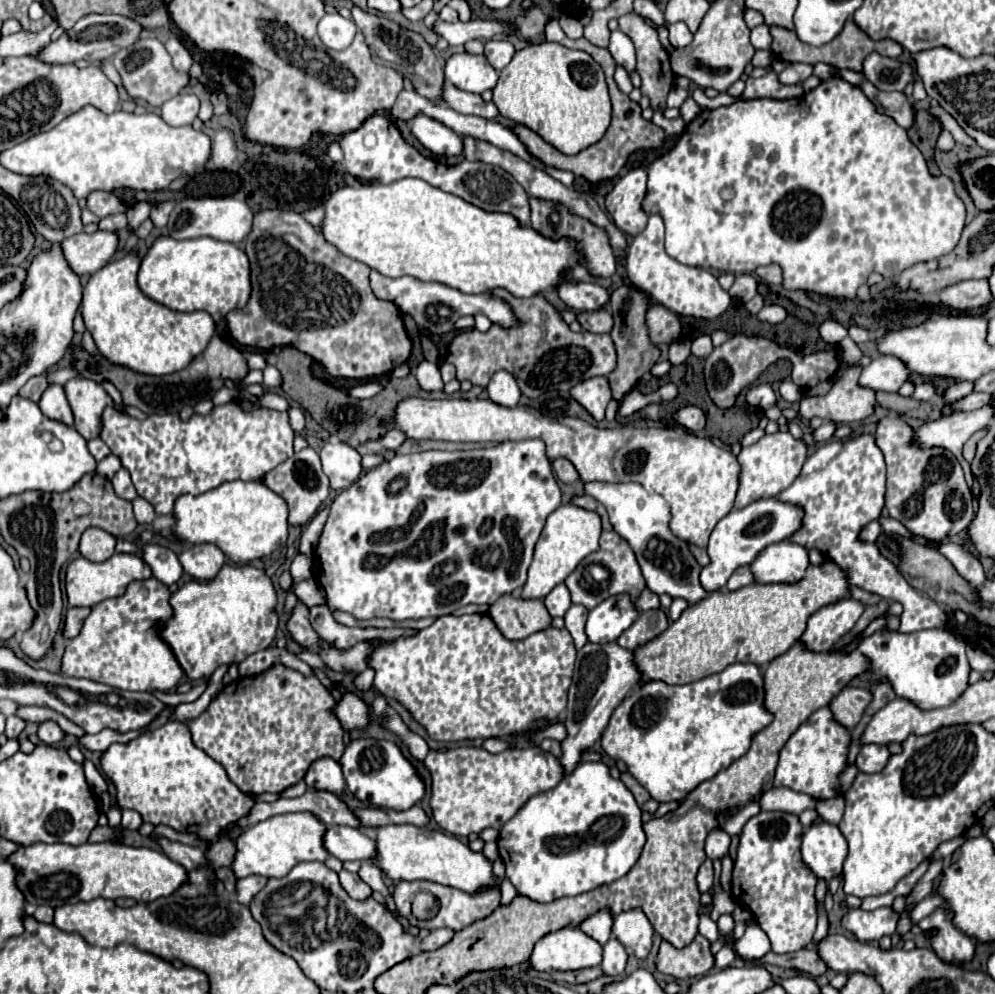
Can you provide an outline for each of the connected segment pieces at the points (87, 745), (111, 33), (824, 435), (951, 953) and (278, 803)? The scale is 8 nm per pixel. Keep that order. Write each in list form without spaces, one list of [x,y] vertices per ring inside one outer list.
[[[100,731],[96,735],[86,733],[78,739],[78,745],[82,745],[88,751],[104,753],[112,743],[128,743],[136,739],[136,735],[140,735],[140,731],[128,731],[128,735],[116,735],[116,731]]]
[[[90,13],[90,15],[84,15],[82,19],[78,19],[74,29],[64,31],[62,37],[58,37],[56,41],[50,41],[48,45],[44,45],[34,57],[40,59],[42,63],[52,63],[52,65],[76,63],[80,59],[96,63],[100,59],[110,59],[112,55],[116,55],[116,51],[136,43],[136,39],[140,39],[142,31],[144,31],[144,27],[140,23],[136,23],[134,19],[128,19],[124,15]]]
[[[824,421],[816,431],[812,431],[812,437],[814,437],[814,441],[818,441],[818,443],[828,441],[832,435],[834,435],[834,423],[832,423],[832,421]]]
[[[936,909],[918,925],[922,931],[932,929],[932,927],[938,929],[938,935],[930,939],[930,945],[936,951],[936,955],[944,959],[944,963],[962,965],[966,961],[972,961],[976,953],[976,943],[968,935],[958,931],[950,919],[952,919],[952,913],[946,913],[944,909]]]
[[[308,789],[302,797],[296,799],[276,799],[272,803],[254,803],[252,811],[238,819],[240,827],[250,827],[258,821],[264,821],[278,813],[294,813],[294,811],[308,811],[316,815],[326,825],[348,825],[348,827],[362,827],[360,821],[354,817],[352,809],[328,791],[314,791]]]

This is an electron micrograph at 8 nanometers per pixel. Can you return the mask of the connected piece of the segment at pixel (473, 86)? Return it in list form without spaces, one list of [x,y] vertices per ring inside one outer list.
[[[456,53],[446,61],[446,79],[462,91],[482,93],[486,89],[494,89],[498,81],[498,73],[486,61],[484,55]]]

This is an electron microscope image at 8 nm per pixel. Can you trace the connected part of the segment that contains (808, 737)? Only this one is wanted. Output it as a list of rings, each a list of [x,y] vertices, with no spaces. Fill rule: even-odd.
[[[822,707],[814,711],[810,719],[798,727],[798,731],[788,739],[788,743],[780,751],[774,787],[788,787],[794,791],[802,791],[814,799],[836,797],[838,785],[842,785],[844,793],[852,785],[858,773],[856,767],[846,767],[848,745],[850,745],[850,733],[832,719],[830,709]]]

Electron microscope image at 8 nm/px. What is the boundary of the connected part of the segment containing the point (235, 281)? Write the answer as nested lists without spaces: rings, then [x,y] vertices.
[[[158,237],[148,253],[142,257],[138,269],[138,287],[152,301],[166,305],[174,311],[208,311],[210,315],[226,315],[232,309],[242,309],[250,297],[250,265],[248,257],[234,243],[220,243],[216,239],[186,239],[178,241],[172,237]]]

